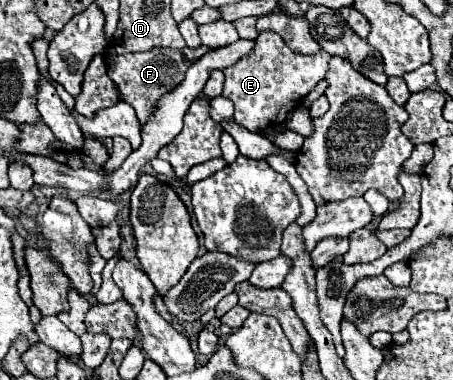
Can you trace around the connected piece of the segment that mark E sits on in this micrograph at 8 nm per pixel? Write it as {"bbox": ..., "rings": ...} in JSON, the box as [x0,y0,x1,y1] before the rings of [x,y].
{"bbox":[222,30,328,132],"rings":[[[264,30],[256,38],[256,46],[250,56],[244,56],[242,62],[228,66],[224,70],[226,82],[222,96],[230,98],[236,106],[234,120],[250,132],[262,132],[270,126],[280,126],[286,122],[288,114],[302,102],[306,92],[310,92],[326,74],[328,60],[324,52],[302,56],[292,52],[284,40],[272,32]]]}

